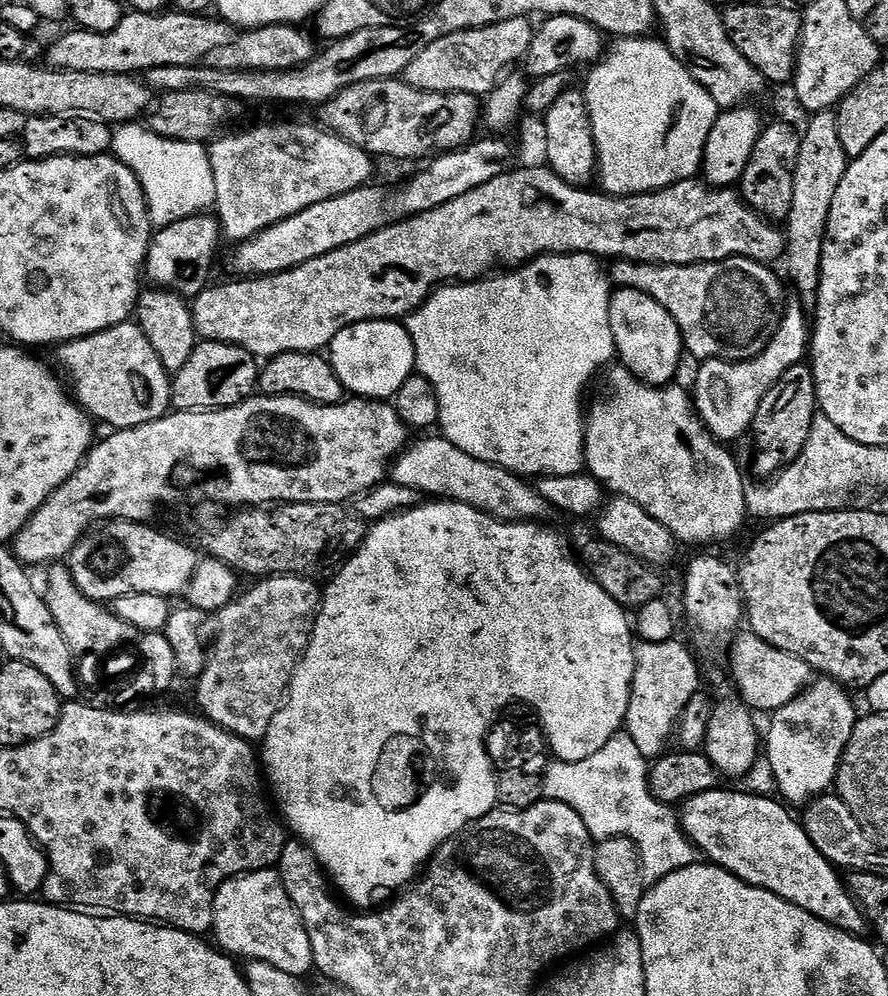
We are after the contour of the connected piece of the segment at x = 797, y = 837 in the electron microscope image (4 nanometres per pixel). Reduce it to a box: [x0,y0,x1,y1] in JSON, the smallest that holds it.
[682,791,866,934]

